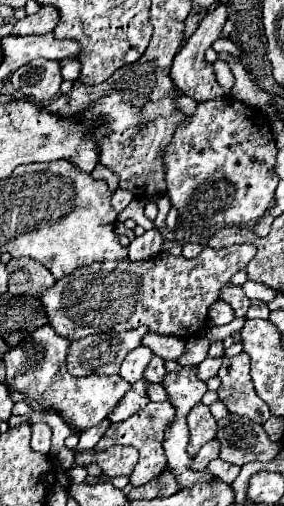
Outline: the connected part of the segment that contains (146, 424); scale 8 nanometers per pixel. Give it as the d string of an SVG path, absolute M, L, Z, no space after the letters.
M150 401L144 409L140 409L138 413L134 413L126 421L112 423L106 429L106 433L100 437L100 441L96 445L96 451L106 451L108 447L112 447L116 443L136 445L136 449L140 451L140 461L136 463L134 471L130 473L130 483L132 483L132 487L142 487L166 469L166 455L162 451L162 439L164 439L164 431L168 429L168 423L172 419L174 419L174 407L168 401L162 401L162 403L152 403Z

